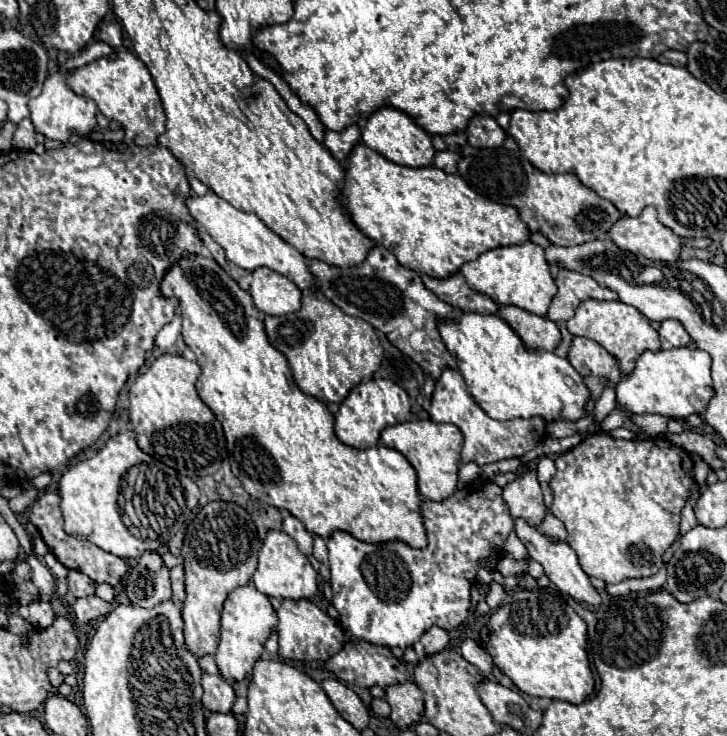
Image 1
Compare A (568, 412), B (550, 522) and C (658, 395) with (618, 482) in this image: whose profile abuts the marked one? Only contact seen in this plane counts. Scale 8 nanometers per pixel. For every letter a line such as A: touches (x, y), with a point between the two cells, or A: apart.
A: apart
B: touches (561, 522)
C: apart

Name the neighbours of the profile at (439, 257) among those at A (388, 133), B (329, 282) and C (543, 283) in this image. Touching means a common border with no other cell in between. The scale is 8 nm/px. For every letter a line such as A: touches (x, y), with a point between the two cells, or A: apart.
A: touches (391, 160)
B: touches (397, 259)
C: touches (489, 250)

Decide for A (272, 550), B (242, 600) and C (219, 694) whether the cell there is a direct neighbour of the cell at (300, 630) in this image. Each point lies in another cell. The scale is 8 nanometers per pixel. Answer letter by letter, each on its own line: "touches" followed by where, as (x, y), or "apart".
A: touches (297, 599)
B: touches (277, 619)
C: apart

